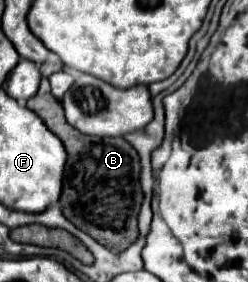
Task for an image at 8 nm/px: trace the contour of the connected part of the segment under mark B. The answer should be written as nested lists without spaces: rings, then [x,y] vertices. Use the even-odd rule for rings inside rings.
[[[47,79],[41,81],[39,91],[27,101],[27,107],[35,111],[65,145],[67,161],[63,173],[63,193],[59,197],[63,215],[111,251],[131,245],[137,237],[137,213],[141,207],[131,205],[131,201],[143,201],[137,151],[123,137],[87,137],[73,129],[65,119],[59,99],[53,97]]]

